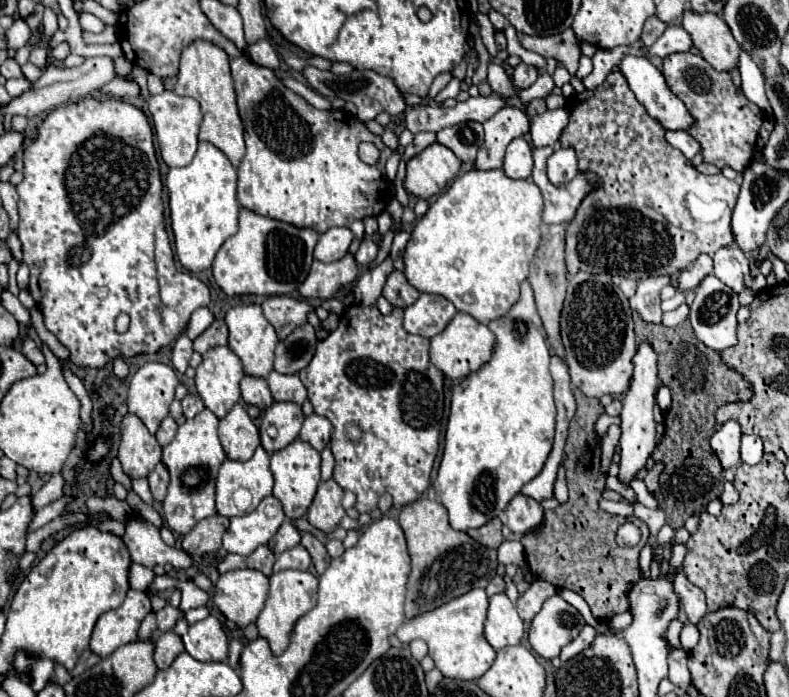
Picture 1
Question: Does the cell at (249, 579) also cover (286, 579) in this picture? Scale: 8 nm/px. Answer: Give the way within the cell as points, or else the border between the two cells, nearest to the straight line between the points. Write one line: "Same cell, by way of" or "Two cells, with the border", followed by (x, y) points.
Two cells, with the border (255, 623), (261, 610), (265, 607), (265, 602), (269, 595), (269, 577)

